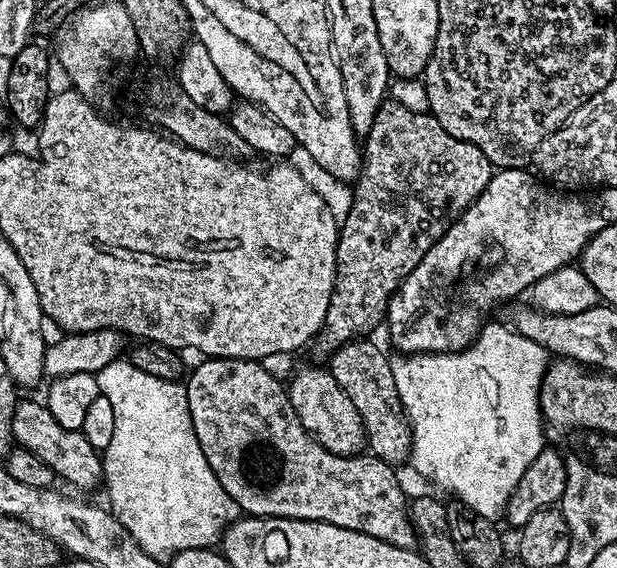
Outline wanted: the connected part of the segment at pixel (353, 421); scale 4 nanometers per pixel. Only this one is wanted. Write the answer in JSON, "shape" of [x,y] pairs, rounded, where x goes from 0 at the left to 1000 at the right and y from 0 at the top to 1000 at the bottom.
{"shape":[[[528,646],[481,650],[472,676],[468,669],[468,695],[483,739],[535,798],[574,803],[590,794],[590,745],[585,743],[579,715],[572,715],[566,694],[559,694],[559,687],[546,680],[546,665],[540,665],[540,658]]]}

